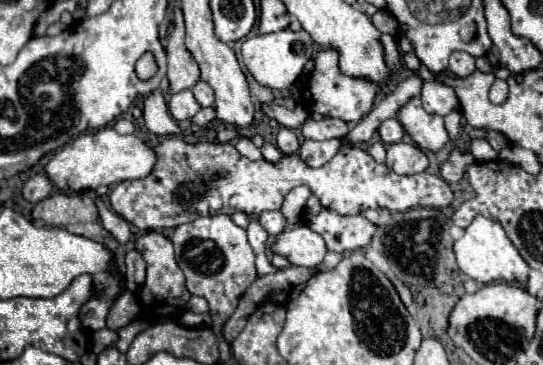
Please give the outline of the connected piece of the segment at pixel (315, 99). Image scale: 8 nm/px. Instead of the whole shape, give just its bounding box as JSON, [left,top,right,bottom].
[301,50,377,122]

